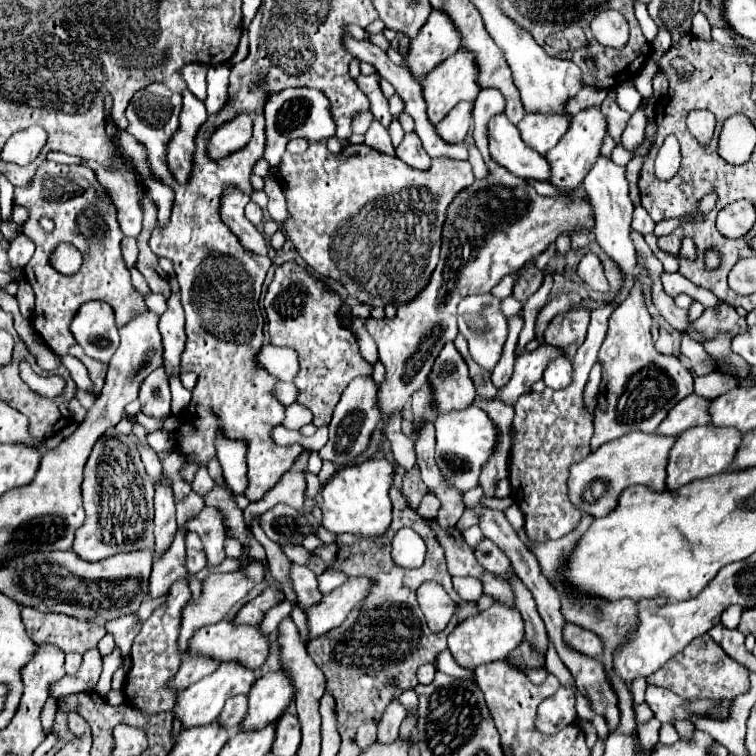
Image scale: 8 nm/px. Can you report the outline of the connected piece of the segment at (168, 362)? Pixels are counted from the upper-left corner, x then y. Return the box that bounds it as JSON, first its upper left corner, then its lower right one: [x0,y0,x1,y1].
[159,278,185,374]

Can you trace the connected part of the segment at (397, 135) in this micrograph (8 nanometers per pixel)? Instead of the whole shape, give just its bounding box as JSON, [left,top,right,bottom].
[389,118,405,148]

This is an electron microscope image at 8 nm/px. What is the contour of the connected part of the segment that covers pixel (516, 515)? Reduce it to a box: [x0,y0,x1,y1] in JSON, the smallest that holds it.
[505,504,523,532]

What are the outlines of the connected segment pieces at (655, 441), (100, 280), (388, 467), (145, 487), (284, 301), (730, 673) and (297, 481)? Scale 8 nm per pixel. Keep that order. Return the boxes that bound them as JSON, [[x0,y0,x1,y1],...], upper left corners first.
[[569,432,677,518],[13,160,147,392],[317,460,395,536],[73,428,153,562],[265,262,369,426],[647,634,749,720],[243,450,309,530]]

